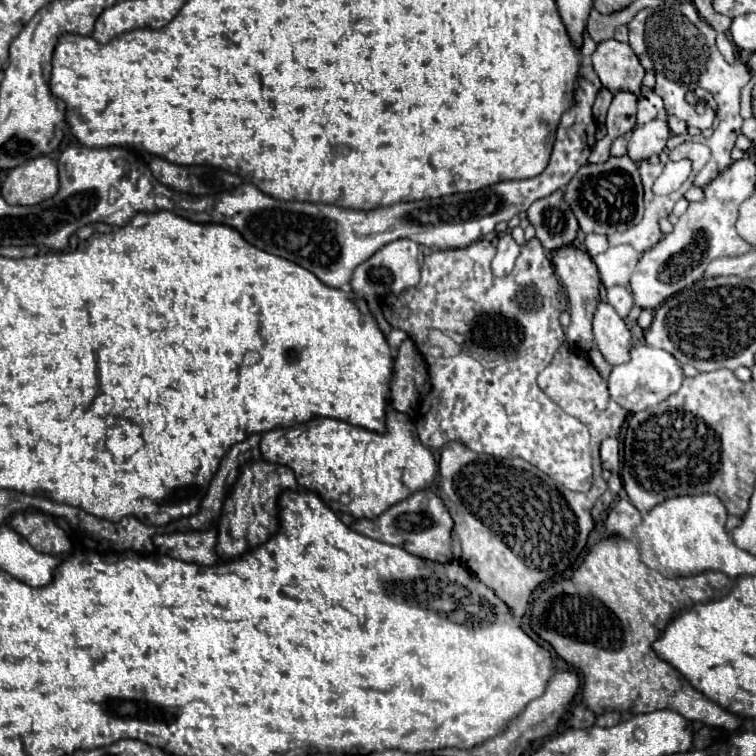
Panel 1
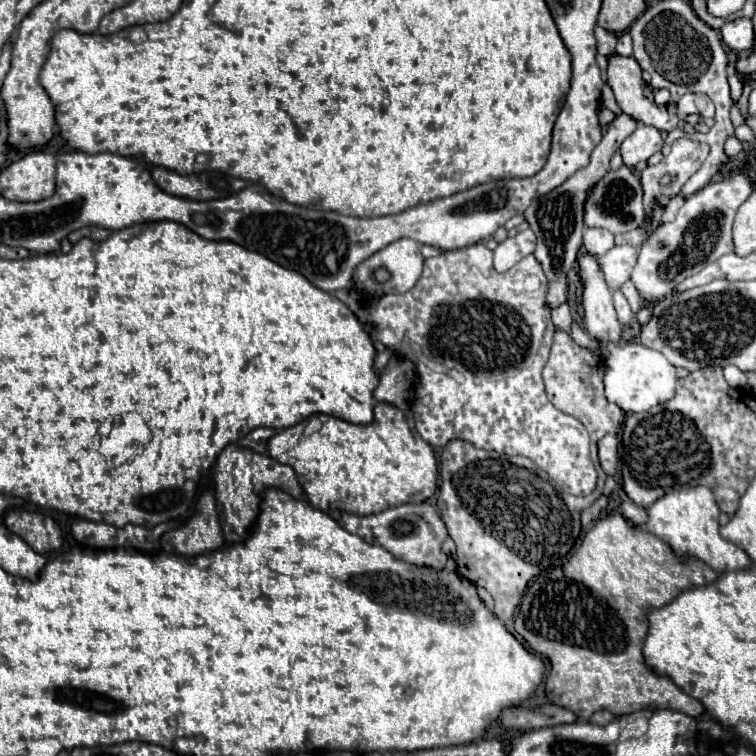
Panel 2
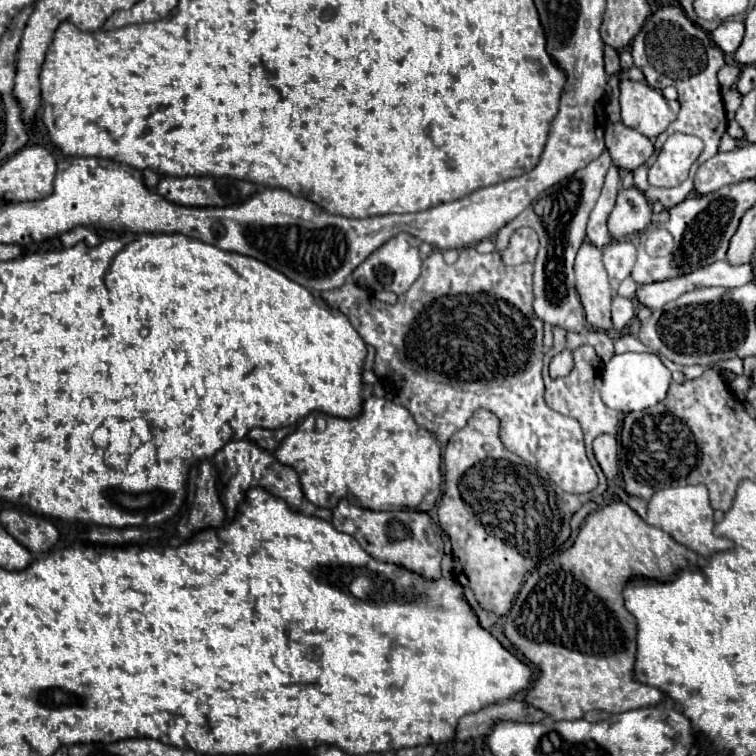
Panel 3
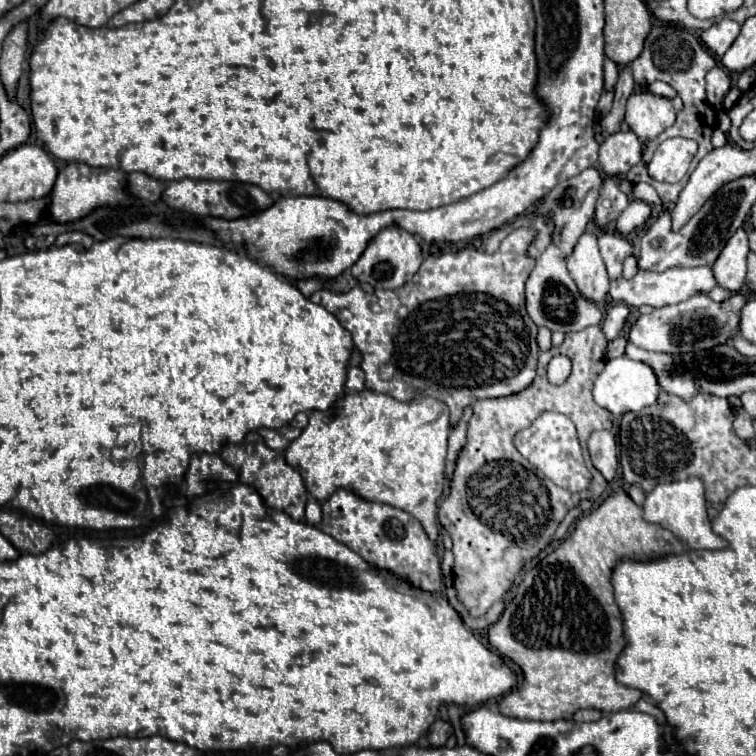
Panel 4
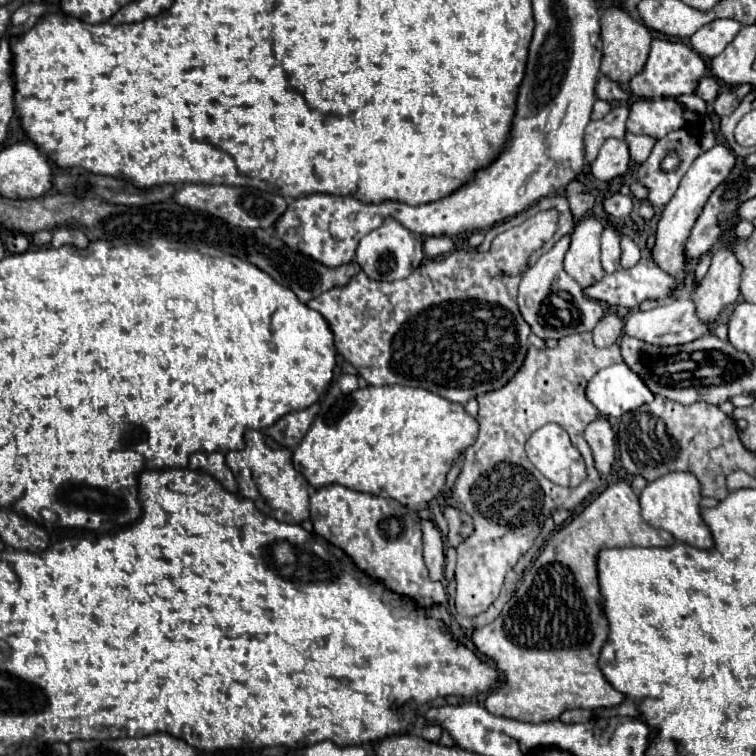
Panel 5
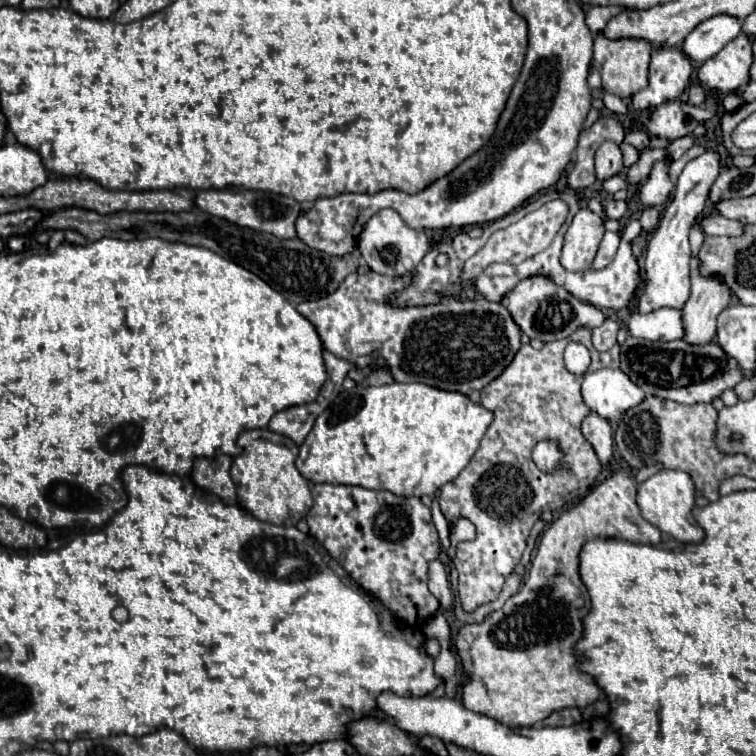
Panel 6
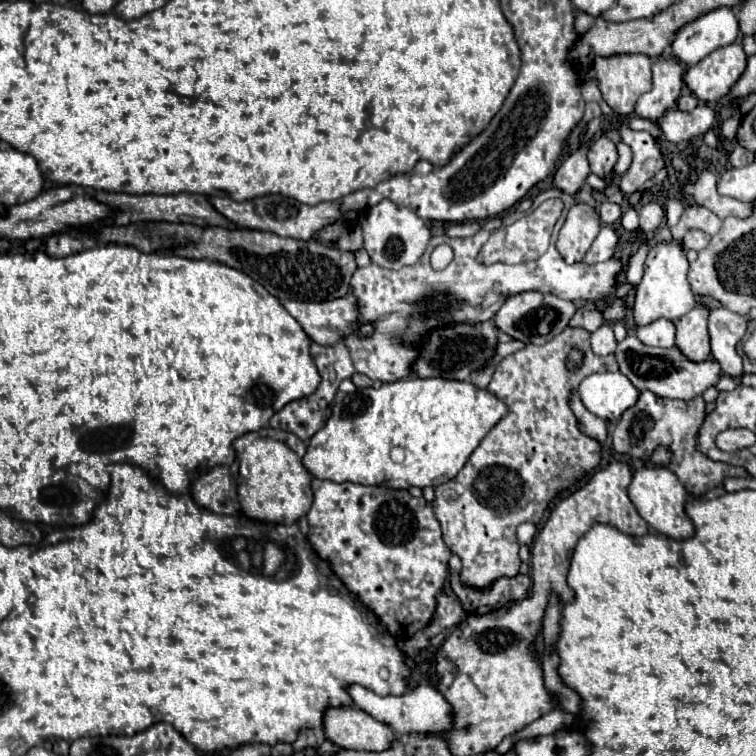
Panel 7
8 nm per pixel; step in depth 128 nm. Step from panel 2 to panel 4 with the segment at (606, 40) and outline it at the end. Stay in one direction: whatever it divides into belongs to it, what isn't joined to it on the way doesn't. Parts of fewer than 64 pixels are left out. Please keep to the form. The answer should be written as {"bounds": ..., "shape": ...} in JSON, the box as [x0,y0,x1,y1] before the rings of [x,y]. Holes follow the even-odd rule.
{"bounds":[604,60,618,90],"shape":[[[612,60],[604,62],[604,88],[612,90],[618,80],[618,66]]]}

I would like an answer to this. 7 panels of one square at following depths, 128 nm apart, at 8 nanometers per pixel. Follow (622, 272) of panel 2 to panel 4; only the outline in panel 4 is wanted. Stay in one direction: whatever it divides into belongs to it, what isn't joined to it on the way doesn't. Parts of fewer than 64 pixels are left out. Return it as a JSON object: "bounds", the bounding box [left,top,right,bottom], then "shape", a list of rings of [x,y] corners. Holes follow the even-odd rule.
{"bounds":[598,232,632,280],"shape":[[[600,232],[598,234],[598,246],[600,246],[600,254],[604,258],[604,264],[608,268],[608,276],[612,280],[620,278],[624,258],[628,254],[632,254],[630,242],[618,232]]]}

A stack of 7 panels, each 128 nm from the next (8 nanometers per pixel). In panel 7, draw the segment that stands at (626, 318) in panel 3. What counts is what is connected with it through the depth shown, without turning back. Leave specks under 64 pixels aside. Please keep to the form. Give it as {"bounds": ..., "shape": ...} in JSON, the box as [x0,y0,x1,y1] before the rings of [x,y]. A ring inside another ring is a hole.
{"bounds":[590,324,616,356],"shape":[[[602,324],[592,336],[590,336],[590,344],[592,344],[592,352],[596,356],[608,356],[616,350],[616,338],[612,332],[610,324]]]}

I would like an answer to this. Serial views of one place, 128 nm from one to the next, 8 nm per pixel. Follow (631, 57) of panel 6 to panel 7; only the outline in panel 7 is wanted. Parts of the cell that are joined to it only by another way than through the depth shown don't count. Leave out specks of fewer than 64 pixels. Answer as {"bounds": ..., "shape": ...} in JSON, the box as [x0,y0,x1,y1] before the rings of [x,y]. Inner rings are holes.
{"bounds":[594,54,652,120],"shape":[[[622,54],[622,56],[610,56],[610,58],[596,58],[594,62],[594,82],[598,84],[604,102],[618,114],[622,120],[628,120],[634,114],[636,100],[652,88],[652,72],[650,72],[650,58],[642,54]]]}

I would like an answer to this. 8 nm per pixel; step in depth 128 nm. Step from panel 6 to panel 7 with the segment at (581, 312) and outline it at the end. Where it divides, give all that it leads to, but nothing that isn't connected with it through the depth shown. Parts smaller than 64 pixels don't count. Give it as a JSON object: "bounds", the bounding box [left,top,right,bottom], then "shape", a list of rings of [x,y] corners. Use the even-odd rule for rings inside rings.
{"bounds":[494,292,576,344],"shape":[[[522,292],[522,294],[510,296],[502,304],[502,308],[494,316],[494,324],[500,332],[508,334],[512,340],[520,340],[524,344],[546,344],[568,326],[568,320],[572,318],[574,312],[576,312],[576,306],[570,300],[560,300],[552,294]]]}

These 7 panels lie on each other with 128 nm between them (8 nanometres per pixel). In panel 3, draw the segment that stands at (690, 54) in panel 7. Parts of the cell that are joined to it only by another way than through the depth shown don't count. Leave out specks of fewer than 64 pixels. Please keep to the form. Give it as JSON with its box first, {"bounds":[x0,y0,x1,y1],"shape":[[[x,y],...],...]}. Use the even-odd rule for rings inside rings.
{"bounds":[712,20,744,54],"shape":[[[728,20],[728,22],[722,22],[712,34],[712,40],[714,44],[724,52],[724,54],[732,54],[742,38],[744,38],[744,24],[738,22],[738,20]]]}

